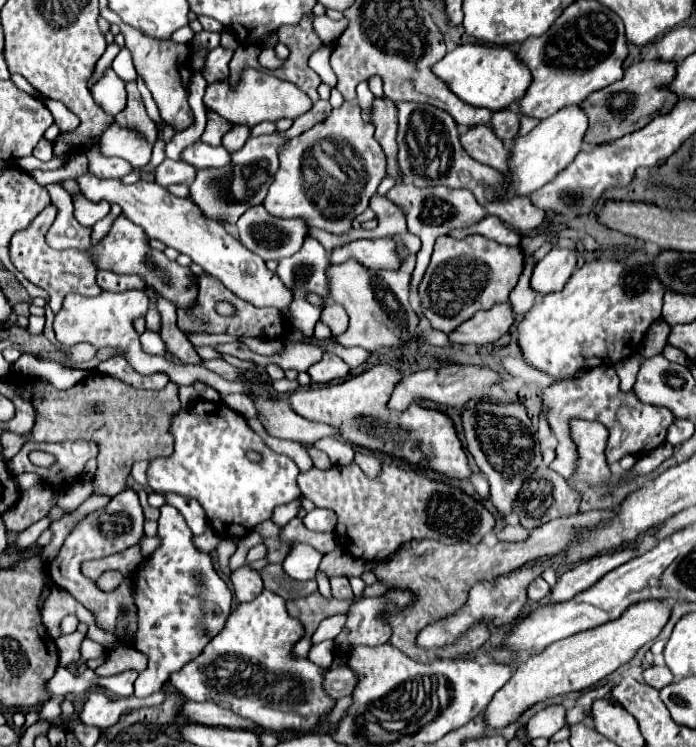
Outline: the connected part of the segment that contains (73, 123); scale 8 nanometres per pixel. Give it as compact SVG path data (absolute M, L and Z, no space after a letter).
M47 99L46 105L48 105L48 109L54 117L54 122L61 132L72 131L79 125L79 120L63 103Z

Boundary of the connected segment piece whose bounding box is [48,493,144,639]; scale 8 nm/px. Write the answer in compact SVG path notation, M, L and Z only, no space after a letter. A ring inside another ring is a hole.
M120 493L116 495L108 507L106 507L106 519L108 517L116 517L120 513L124 513L124 525L78 525L64 541L64 547L60 549L60 555L56 557L56 561L52 561L48 567L50 579L60 587L66 589L68 593L74 595L74 599L78 599L88 611L94 613L96 623L100 629L114 633L116 635L116 619L120 615L120 605L124 603L128 607L128 619L130 619L130 627L128 627L128 637L134 639L134 631L136 631L136 607L132 605L132 583L130 579L126 579L116 591L112 593L104 593L96 587L94 581L86 579L80 573L80 565L86 559L102 559L120 551L126 551L128 547L134 547L138 543L138 539L142 537L142 525L144 525L144 515L142 515L142 507L138 503L138 495L136 493ZM116 499L116 501L114 501Z

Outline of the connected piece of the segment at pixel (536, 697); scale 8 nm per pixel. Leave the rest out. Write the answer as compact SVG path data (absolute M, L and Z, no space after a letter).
M648 599L628 607L616 621L604 623L596 629L588 629L548 645L542 653L532 655L528 661L520 663L512 679L494 695L494 699L484 711L486 727L490 731L504 729L510 723L518 721L522 713L534 707L536 703L544 703L556 695L566 695L594 687L600 679L608 677L620 665L628 663L638 653L640 647L654 641L668 623L670 615L672 615L670 601Z

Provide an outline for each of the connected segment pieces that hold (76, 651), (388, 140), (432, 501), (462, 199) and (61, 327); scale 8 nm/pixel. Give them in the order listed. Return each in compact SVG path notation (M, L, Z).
M72 633L72 635L64 635L60 639L56 639L56 647L60 651L60 665L66 667L74 661L80 659L80 643L82 643L84 635L82 633Z
M374 99L370 109L372 125L376 127L376 141L382 145L386 157L388 157L388 175L400 179L398 175L398 147L396 147L396 105L390 99Z
M394 461L382 463L382 471L376 477L368 477L356 463L334 465L326 471L312 467L298 475L298 487L316 507L332 509L338 515L334 533L340 545L350 555L372 563L390 559L404 543L414 539L478 545L496 525L496 515L474 497L428 477L412 465Z
M410 181L388 191L388 199L398 203L406 211L408 231L420 237L422 251L418 253L418 261L426 261L432 253L432 245L440 235L446 235L454 227L468 227L484 217L484 209L478 205L474 195L466 189L448 189L448 187L426 187L418 189Z
M130 289L130 291L124 291L124 293L102 291L96 297L66 295L66 299L62 303L62 309L54 317L54 333L56 333L56 339L64 347L74 347L78 343L90 343L96 349L112 347L140 375L164 373L176 385L194 385L196 381L200 381L200 383L216 389L220 395L248 391L248 387L244 387L244 383L240 383L240 381L224 381L220 375L204 369L202 365L174 365L174 363L166 361L162 355L144 353L142 345L140 345L140 339L138 339L140 335L134 329L134 319L146 315L146 311L148 311L148 297L146 297L144 291L138 291L138 289Z

